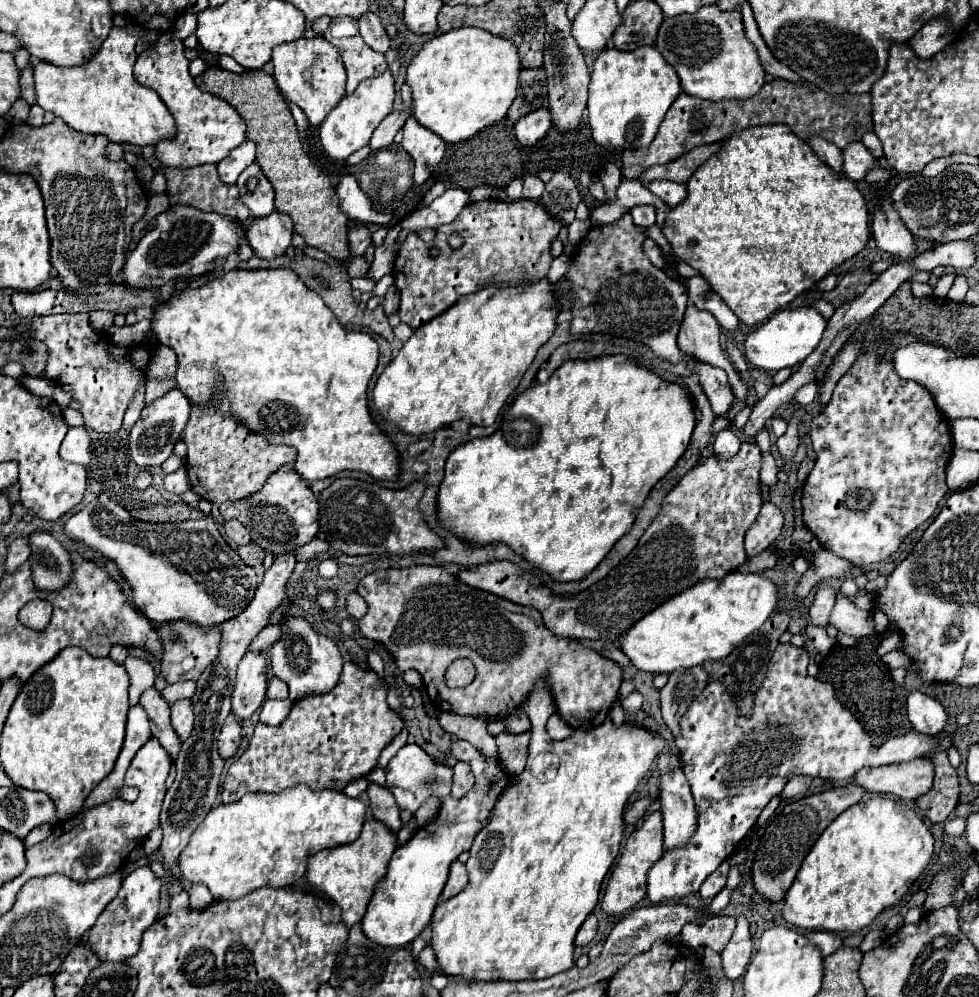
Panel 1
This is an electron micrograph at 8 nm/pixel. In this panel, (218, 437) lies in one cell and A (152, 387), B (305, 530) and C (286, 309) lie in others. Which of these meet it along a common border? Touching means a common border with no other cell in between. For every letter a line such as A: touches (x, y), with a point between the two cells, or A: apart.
A: apart
B: touches (264, 481)
C: touches (248, 428)

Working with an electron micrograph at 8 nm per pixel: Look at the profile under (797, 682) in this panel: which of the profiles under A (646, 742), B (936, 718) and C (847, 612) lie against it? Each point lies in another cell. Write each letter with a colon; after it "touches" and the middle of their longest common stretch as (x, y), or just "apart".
A: touches (678, 756)
B: touches (923, 733)
C: apart

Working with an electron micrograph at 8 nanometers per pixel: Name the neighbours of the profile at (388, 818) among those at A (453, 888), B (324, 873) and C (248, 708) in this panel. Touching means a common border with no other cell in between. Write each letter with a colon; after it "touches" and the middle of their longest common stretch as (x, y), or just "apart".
A: apart
B: touches (384, 825)
C: apart

